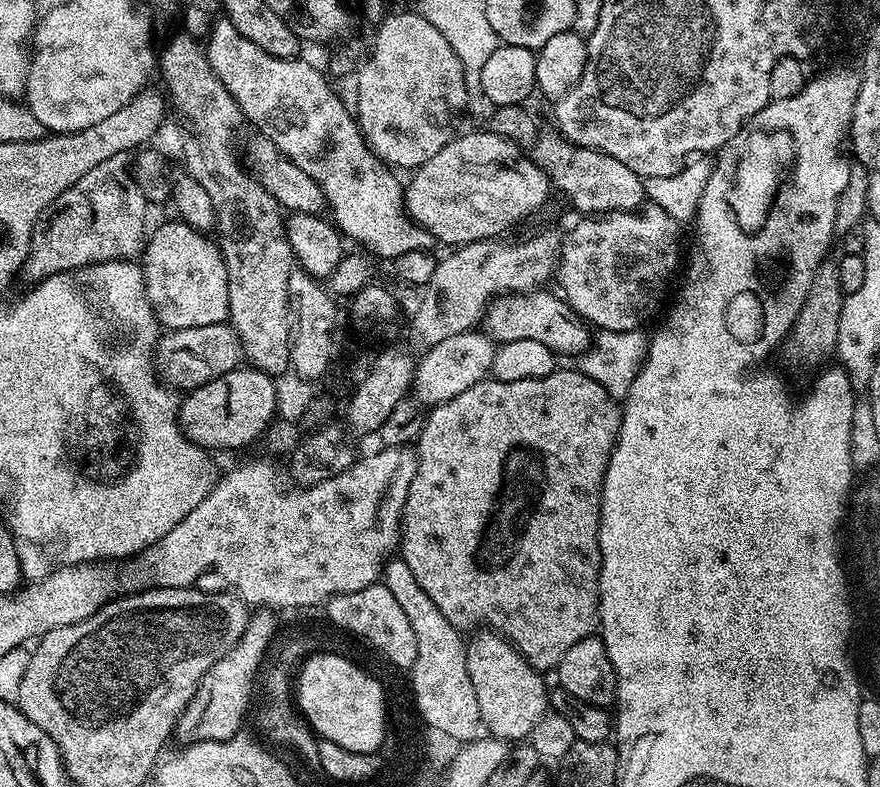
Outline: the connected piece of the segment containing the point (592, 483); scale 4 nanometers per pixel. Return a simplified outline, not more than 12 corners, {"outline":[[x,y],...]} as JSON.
{"outline":[[485,378],[415,441],[399,555],[537,672],[598,624],[621,405]]}

